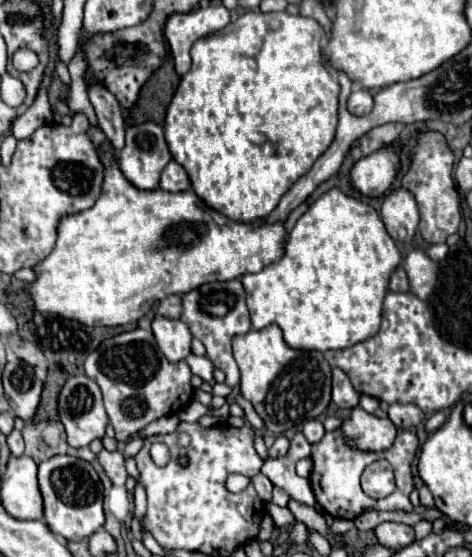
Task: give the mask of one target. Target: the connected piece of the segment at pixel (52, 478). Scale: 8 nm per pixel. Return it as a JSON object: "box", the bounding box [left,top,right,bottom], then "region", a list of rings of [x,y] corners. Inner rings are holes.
{"box":[39,456,105,540],"region":[[[53,456],[39,464],[39,488],[45,500],[47,526],[65,540],[87,540],[105,524],[103,484],[95,468],[75,456]]]}

